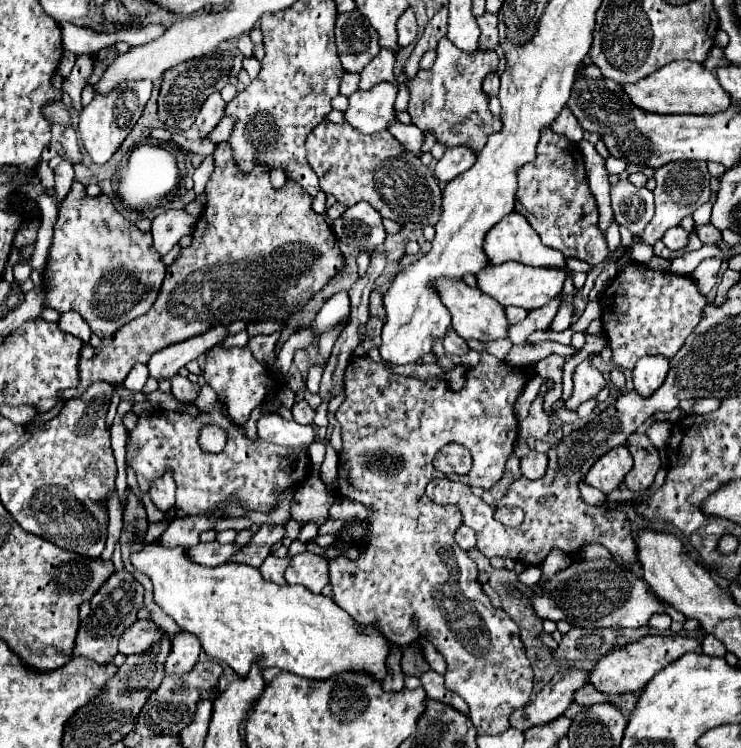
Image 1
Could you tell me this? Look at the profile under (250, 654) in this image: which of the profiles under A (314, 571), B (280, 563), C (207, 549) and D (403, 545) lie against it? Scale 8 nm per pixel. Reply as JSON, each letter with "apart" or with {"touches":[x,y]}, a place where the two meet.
{"A":{"touches":[305,587]},"B":{"touches":[270,580]},"C":{"touches":[203,565]},"D":{"touches":[357,622]}}

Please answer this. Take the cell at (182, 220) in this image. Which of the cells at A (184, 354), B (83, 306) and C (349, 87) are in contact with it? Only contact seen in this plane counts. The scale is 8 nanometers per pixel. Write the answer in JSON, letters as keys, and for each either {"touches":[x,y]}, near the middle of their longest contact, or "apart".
{"A":"apart","B":{"touches":[154,246]},"C":"apart"}

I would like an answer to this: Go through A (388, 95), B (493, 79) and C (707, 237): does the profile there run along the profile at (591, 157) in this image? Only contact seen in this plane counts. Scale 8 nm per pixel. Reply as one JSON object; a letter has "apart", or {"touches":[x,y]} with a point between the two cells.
{"A":"apart","B":"apart","C":"apart"}

